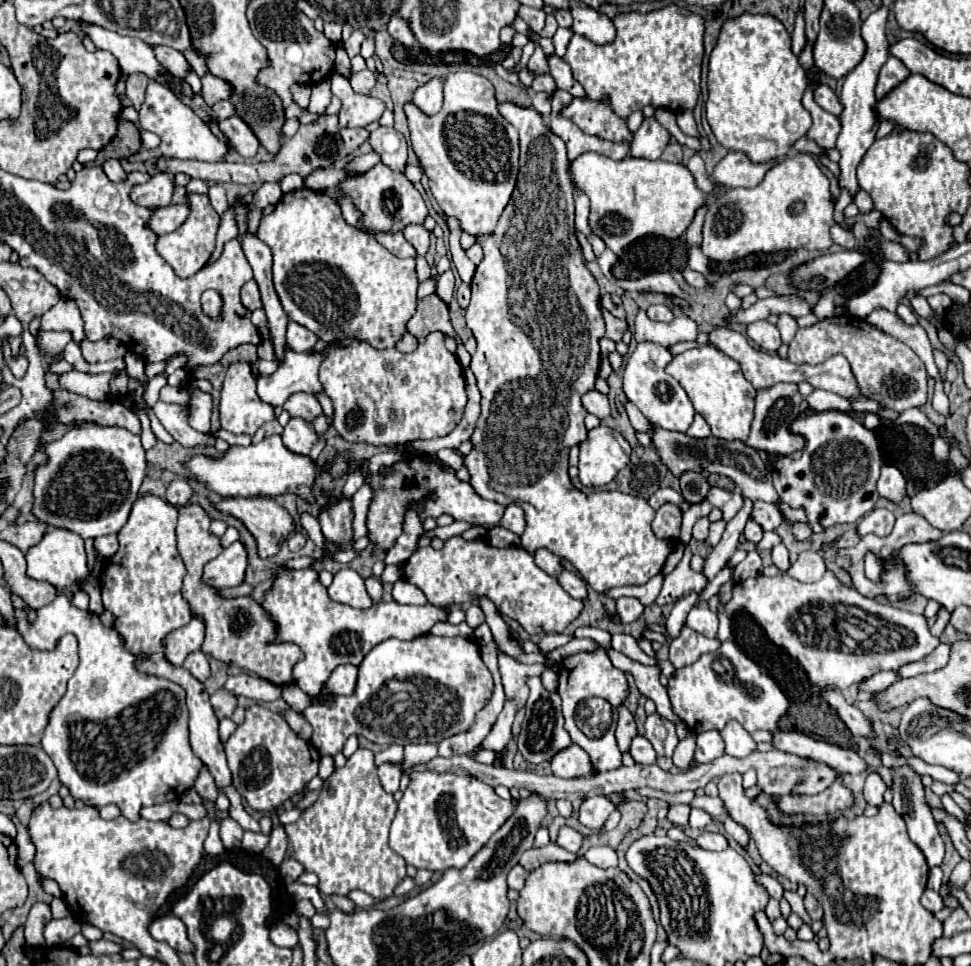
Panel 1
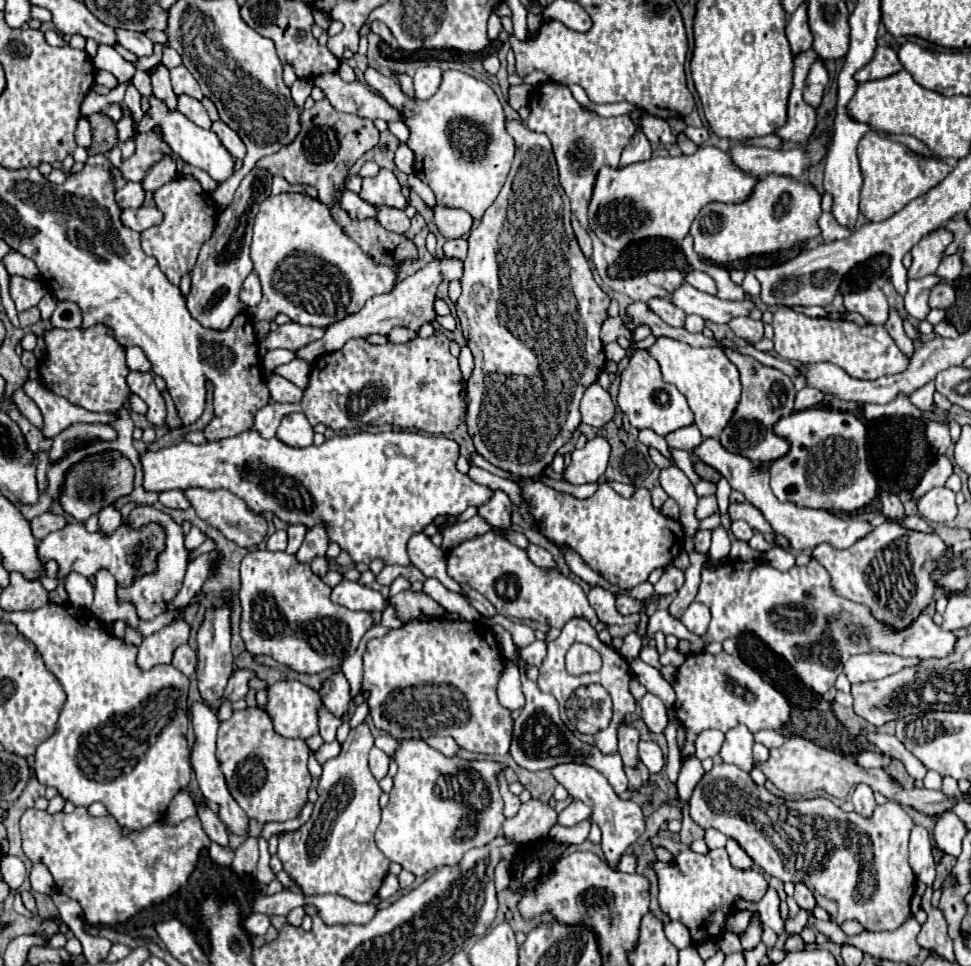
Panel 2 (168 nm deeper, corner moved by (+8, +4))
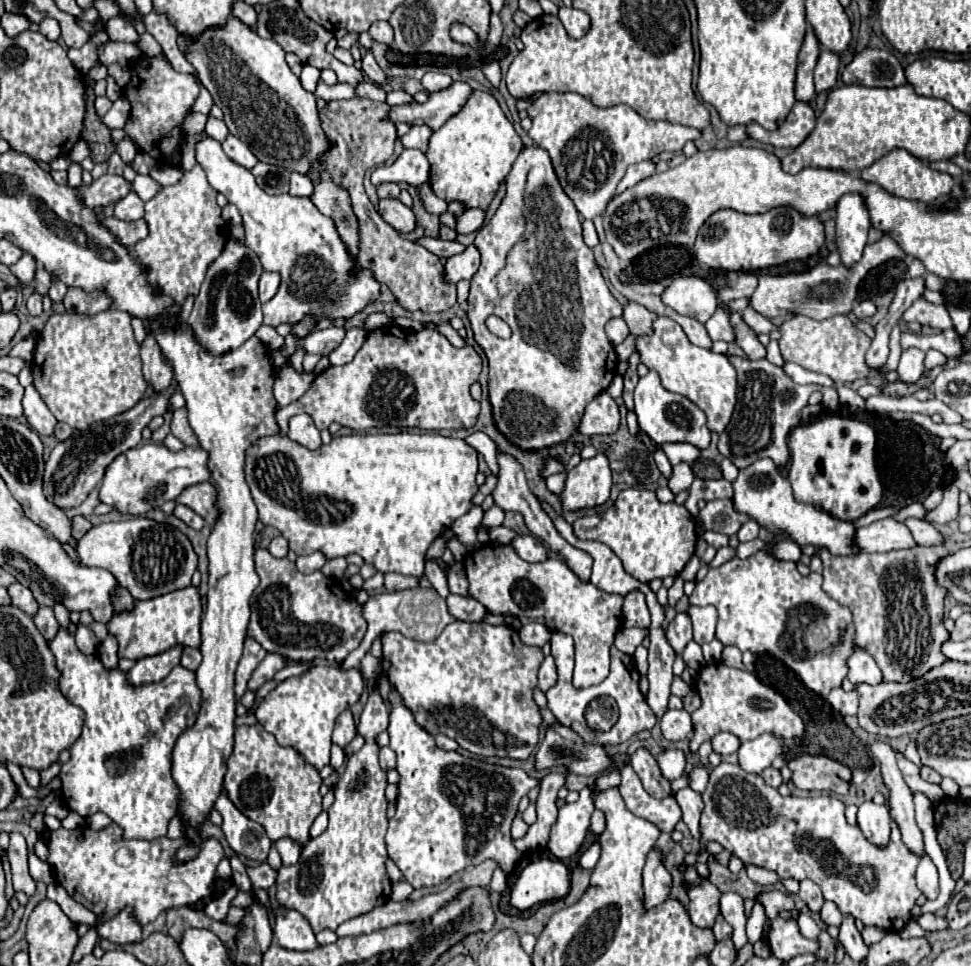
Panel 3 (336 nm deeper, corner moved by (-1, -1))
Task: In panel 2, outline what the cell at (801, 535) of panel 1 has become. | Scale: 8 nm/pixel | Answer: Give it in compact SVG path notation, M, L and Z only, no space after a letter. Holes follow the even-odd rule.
M705 439L701 445L697 445L693 449L693 453L707 465L711 465L713 469L717 469L729 483L735 491L741 491L745 495L745 499L755 505L763 517L771 523L773 531L783 535L785 539L789 539L791 547L795 551L805 551L805 549L811 549L811 547L817 547L821 543L831 543L833 547L837 549L847 549L851 547L857 539L861 539L865 533L869 533L873 527L867 523L867 521L855 521L851 517L837 517L835 513L829 513L829 511L821 511L821 509L805 509L805 507L797 507L793 503L781 503L773 491L769 489L769 471L763 469L761 465L749 461L747 457L741 457L737 453L729 453L721 441L717 439Z

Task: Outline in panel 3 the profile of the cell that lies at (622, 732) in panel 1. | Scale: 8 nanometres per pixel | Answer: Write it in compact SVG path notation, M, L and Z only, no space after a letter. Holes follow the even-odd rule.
M640 748L638 752L632 754L632 760L630 760L634 772L640 776L642 784L644 784L644 790L654 796L654 798L666 798L666 796L672 796L672 790L670 790L670 780L666 780L658 768L658 762L656 758Z

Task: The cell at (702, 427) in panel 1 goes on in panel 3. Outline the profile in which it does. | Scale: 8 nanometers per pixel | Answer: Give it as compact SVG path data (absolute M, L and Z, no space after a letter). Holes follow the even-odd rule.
M684 442L664 444L664 446L660 446L660 448L666 452L666 456L668 456L668 460L670 460L672 466L676 466L676 464L680 464L680 462L688 462L688 464L692 464L692 462L700 456L700 450L698 450L696 446L692 446L692 444L684 444Z

